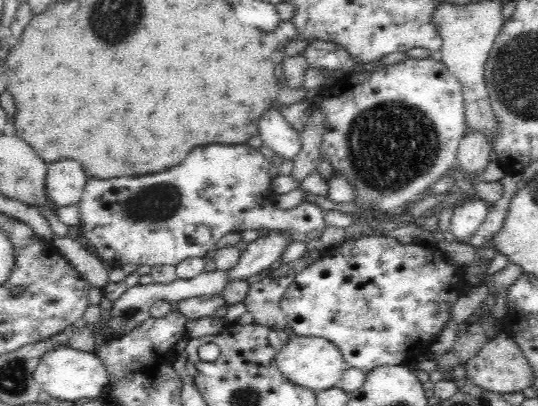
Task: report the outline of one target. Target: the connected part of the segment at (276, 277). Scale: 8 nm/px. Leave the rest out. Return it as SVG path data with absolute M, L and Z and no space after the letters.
M305 257L296 259L269 271L261 281L250 284L244 304L254 316L255 323L276 331L282 330L287 325L280 302L297 273L306 267L305 262Z

